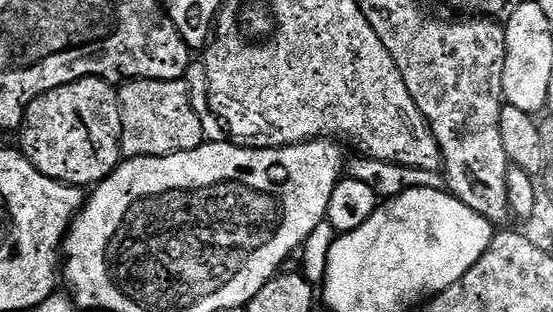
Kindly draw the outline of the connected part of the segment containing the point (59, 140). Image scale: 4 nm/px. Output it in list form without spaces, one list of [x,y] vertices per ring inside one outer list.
[[[87,84],[63,85],[28,104],[19,126],[20,145],[28,162],[43,177],[61,185],[95,187],[105,181],[122,160],[120,139],[108,130],[108,109],[87,89]]]

